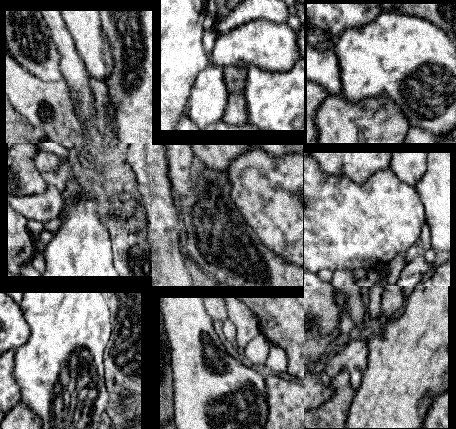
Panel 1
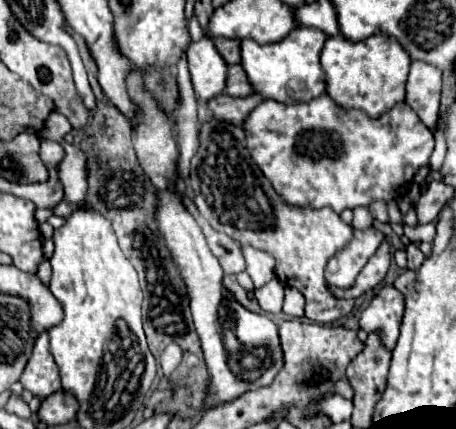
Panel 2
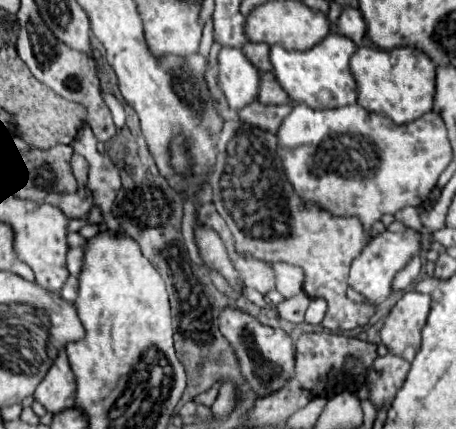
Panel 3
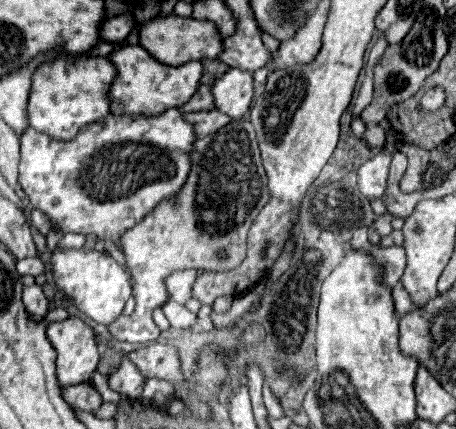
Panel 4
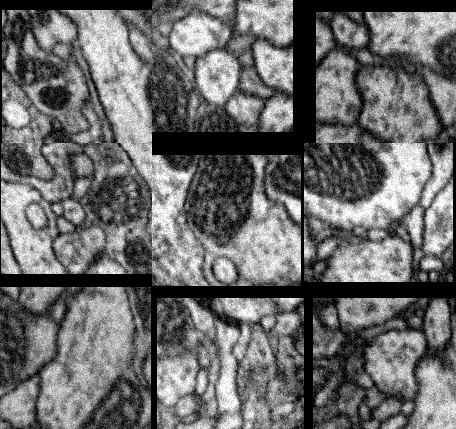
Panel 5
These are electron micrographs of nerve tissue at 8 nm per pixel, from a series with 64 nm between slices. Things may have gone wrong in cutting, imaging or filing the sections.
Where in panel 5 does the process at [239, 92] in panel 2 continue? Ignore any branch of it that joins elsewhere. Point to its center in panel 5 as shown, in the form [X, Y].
[249, 84]

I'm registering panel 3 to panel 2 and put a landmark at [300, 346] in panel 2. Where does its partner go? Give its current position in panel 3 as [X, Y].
[320, 356]

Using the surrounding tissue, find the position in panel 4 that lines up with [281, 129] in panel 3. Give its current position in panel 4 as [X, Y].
[198, 134]

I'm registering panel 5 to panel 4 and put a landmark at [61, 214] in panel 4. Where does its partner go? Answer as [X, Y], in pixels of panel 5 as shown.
[392, 209]

